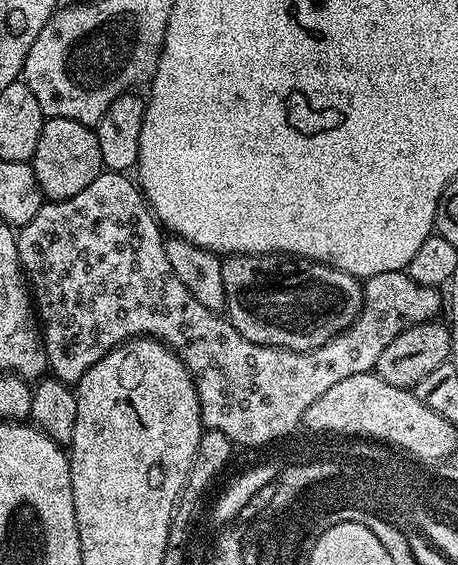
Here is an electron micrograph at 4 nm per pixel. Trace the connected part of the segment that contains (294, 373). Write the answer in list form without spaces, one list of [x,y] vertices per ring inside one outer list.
[[[107,170],[101,171],[100,176],[94,178],[94,182],[90,182],[90,186],[86,186],[86,190],[74,194],[74,198],[53,200],[41,204],[38,214],[34,214],[34,218],[30,218],[30,222],[22,225],[16,238],[16,245],[20,255],[20,264],[24,267],[24,275],[30,285],[30,295],[34,301],[34,308],[38,313],[38,324],[42,329],[42,347],[48,356],[51,375],[66,385],[75,386],[82,378],[82,374],[86,374],[86,370],[90,370],[90,366],[94,366],[94,362],[106,358],[106,354],[110,354],[110,350],[114,350],[124,341],[137,338],[160,340],[179,356],[196,382],[201,425],[207,430],[218,430],[218,434],[226,434],[226,438],[230,438],[233,445],[236,446],[240,446],[240,432],[262,430],[268,434],[279,434],[281,438],[287,437],[291,425],[295,423],[294,414],[296,412],[303,413],[314,402],[318,402],[318,398],[322,398],[326,394],[326,390],[333,388],[336,383],[354,378],[354,374],[373,371],[378,362],[378,354],[382,354],[382,350],[386,350],[386,346],[390,346],[390,342],[394,342],[394,338],[398,338],[398,334],[402,334],[402,330],[410,330],[414,326],[424,324],[428,320],[436,320],[439,317],[439,295],[441,293],[437,289],[414,282],[408,276],[407,271],[374,274],[363,281],[364,297],[358,318],[345,332],[339,332],[337,336],[330,338],[330,342],[326,342],[309,352],[295,352],[285,348],[262,346],[242,338],[242,334],[238,334],[238,330],[234,330],[234,326],[227,318],[221,313],[206,310],[206,306],[202,306],[202,302],[196,301],[194,294],[190,294],[190,290],[186,290],[186,286],[182,286],[178,274],[174,274],[174,266],[170,266],[170,258],[166,258],[165,239],[165,233],[156,217],[153,216],[152,209],[149,208],[148,201],[144,199],[144,194],[140,191],[137,181],[131,175],[123,172],[109,172]]]

